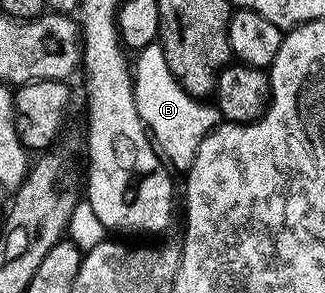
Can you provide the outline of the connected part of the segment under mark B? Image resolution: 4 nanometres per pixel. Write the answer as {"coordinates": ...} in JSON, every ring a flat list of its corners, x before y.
{"coordinates":[[159,42,139,49,137,56,140,57,134,60,132,89,140,120,148,129,149,137,161,157,173,169,176,167,180,174,187,173,198,154,198,146,202,146,208,133,218,123,217,109,211,103,182,90,174,74,170,74,170,66,166,66,166,54]]}

